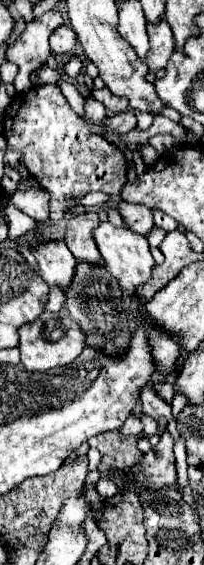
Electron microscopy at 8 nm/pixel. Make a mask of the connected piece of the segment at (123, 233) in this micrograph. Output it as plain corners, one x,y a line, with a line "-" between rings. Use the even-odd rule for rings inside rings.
106,219
94,229
94,239
98,241
98,249
102,253
102,259
108,267
110,275
114,275
118,279
120,287
126,293
132,295
138,285
142,285
150,279
150,271
154,267
154,257
150,255
150,247
148,247
146,237
142,237
130,229
124,229
124,227
116,227

